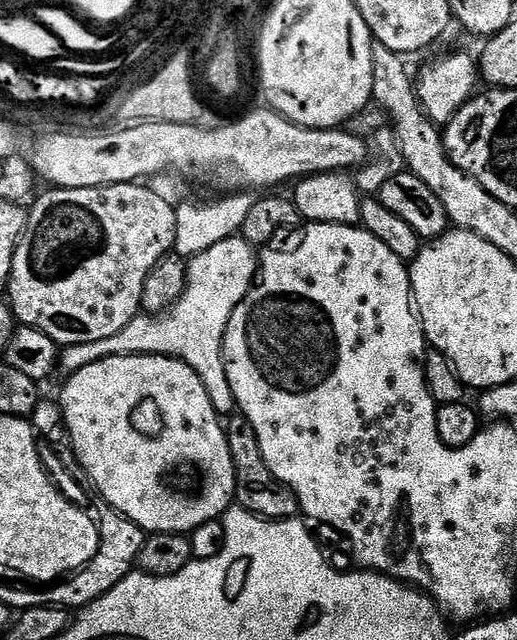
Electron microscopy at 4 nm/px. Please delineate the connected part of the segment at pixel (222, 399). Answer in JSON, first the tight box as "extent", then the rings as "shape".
{"extent":[58,235,259,418],"shape":[[[242,235],[225,238],[217,246],[209,246],[201,254],[186,261],[187,280],[183,292],[170,306],[158,314],[134,316],[113,338],[101,338],[101,342],[69,344],[62,349],[58,367],[70,374],[93,362],[101,362],[110,356],[169,356],[184,360],[201,378],[213,402],[213,410],[227,418],[236,411],[235,395],[229,386],[223,361],[223,339],[233,310],[249,294],[259,271],[256,249]]]}

